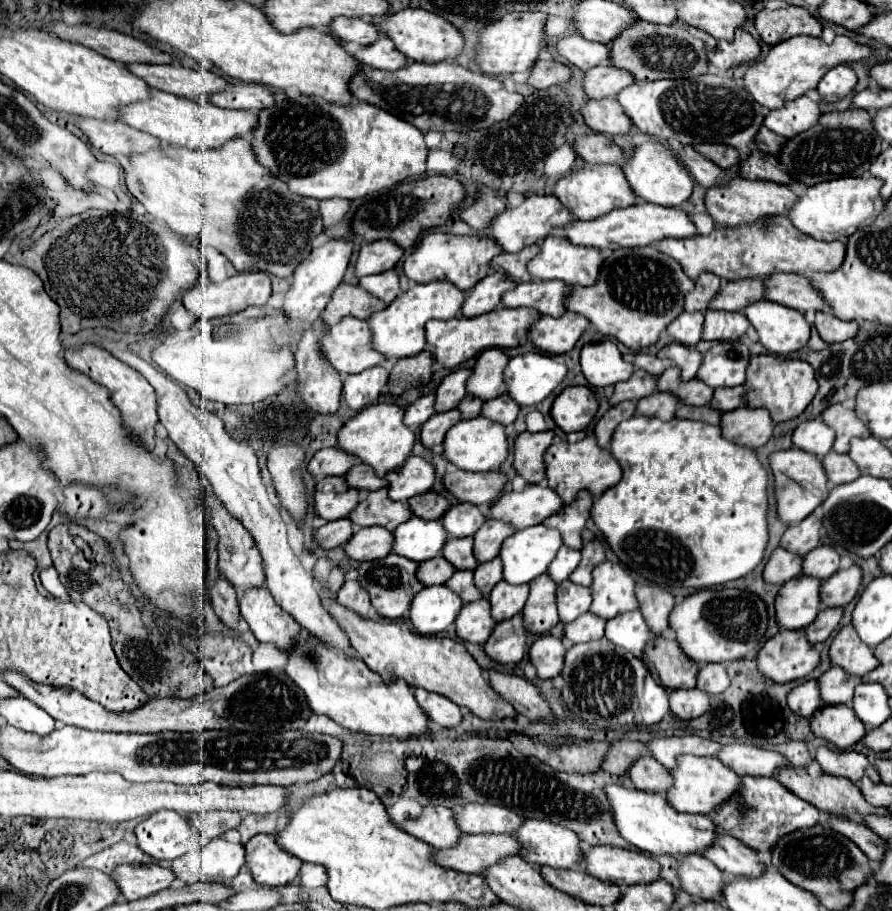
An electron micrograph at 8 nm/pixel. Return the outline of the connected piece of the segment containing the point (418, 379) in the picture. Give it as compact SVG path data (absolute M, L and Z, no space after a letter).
M423 350L417 356L405 360L397 360L387 382L389 394L401 396L407 390L407 384L409 386L427 384L431 380L431 364L433 364L433 356L429 350Z

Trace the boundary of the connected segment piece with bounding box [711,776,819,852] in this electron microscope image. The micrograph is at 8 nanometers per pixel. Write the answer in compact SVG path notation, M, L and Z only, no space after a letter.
M741 776L741 788L727 802L719 804L719 808L711 814L711 820L719 830L741 840L745 846L765 852L771 850L781 836L793 830L815 826L819 822L819 810L783 788L775 778Z

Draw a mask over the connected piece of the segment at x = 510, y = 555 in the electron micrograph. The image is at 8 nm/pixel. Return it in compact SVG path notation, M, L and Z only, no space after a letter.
M539 524L539 526L525 528L525 530L517 530L513 536L509 536L503 542L501 554L499 554L499 558L503 560L503 580L507 580L509 584L527 584L535 580L537 576L545 574L549 564L553 562L553 556L557 556L559 548L563 546L559 534L561 532Z

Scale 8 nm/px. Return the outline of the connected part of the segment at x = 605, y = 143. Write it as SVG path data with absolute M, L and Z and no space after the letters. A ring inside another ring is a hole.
M587 134L575 138L575 154L587 164L623 164L623 152L605 134Z

